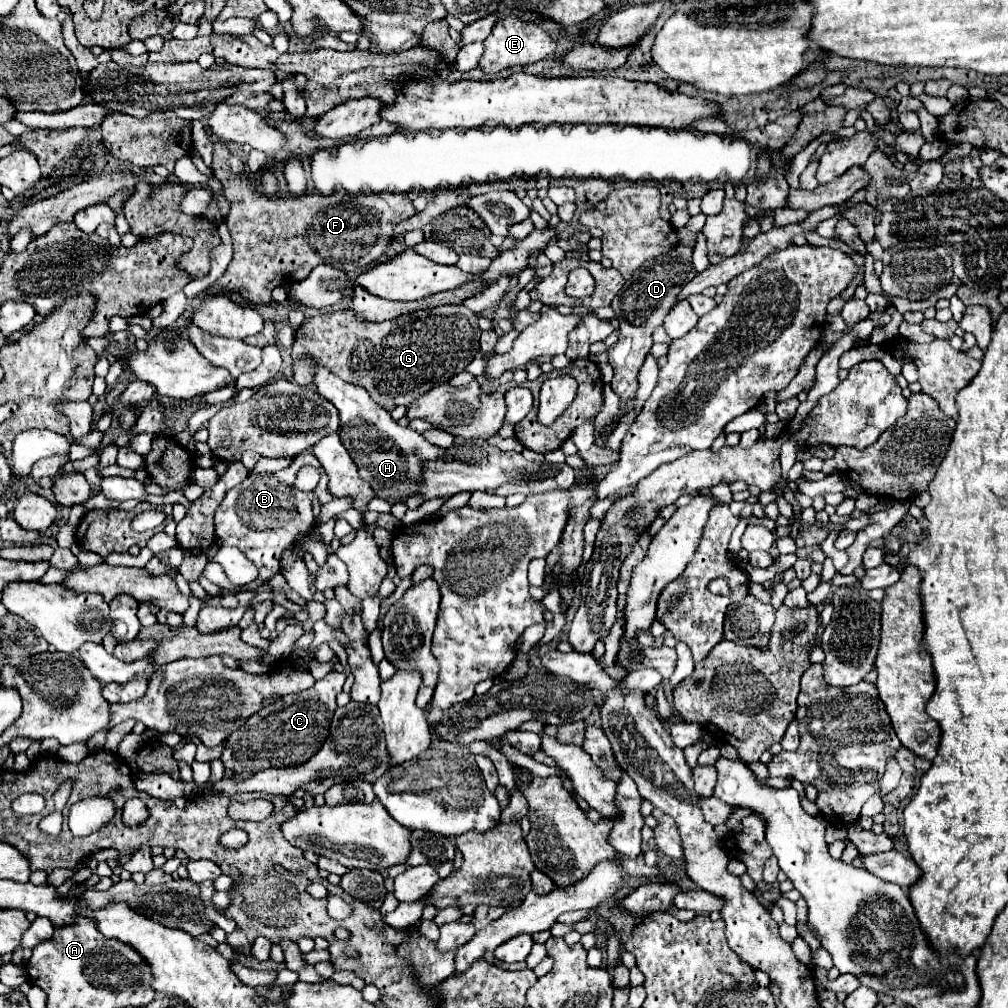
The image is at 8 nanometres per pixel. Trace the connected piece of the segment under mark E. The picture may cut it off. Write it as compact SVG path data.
M509 15L501 21L497 21L497 25L493 27L493 33L485 39L485 53L479 61L479 67L485 73L497 73L501 69L513 67L513 65L531 65L537 63L549 55L555 53L557 43L551 39L551 35L541 29L539 25L531 23L531 21L523 21L517 15Z

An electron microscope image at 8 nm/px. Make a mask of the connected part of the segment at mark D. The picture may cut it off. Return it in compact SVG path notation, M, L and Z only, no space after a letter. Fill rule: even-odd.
M677 245L667 255L661 255L653 261L645 261L645 265L641 265L633 273L633 277L623 285L623 289L617 293L617 297L611 303L611 307L615 309L617 319L619 319L619 341L615 343L615 347L611 347L607 351L607 355L609 355L609 363L611 363L613 371L615 371L611 387L621 399L619 401L621 415L625 411L627 401L635 399L635 393L639 387L637 373L653 345L651 333L659 325L663 325L665 315L673 309L673 305L677 301L677 293L681 291L681 285L685 281L691 281L697 275L697 271L691 263L691 253L693 253L691 247Z

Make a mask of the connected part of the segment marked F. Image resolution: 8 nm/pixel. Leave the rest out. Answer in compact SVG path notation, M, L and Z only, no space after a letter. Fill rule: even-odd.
M213 143L213 165L211 165L211 169L213 169L215 177L223 183L223 195L225 195L225 199L229 201L229 207L231 207L231 209L229 209L229 215L225 217L225 225L229 227L229 233L231 233L231 239L233 239L233 261L229 263L227 271L223 273L223 277L217 279L217 285L223 287L223 289L227 289L227 291L231 291L231 293L237 293L241 299L247 299L247 301L257 303L257 305L269 305L269 303L271 303L271 291L273 291L275 287L279 287L279 285L289 285L291 281L293 281L293 283L303 281L303 279L309 277L309 273L311 273L317 265L321 265L321 263L331 265L331 267L341 269L341 271L347 271L347 273L371 269L373 265L377 265L379 257L381 257L381 255L385 253L385 249L389 247L389 243L391 243L389 237L391 237L393 229L395 229L401 221L405 221L405 219L409 219L409 217L413 217L413 215L417 213L415 207L413 207L413 201L409 199L407 193L369 193L369 195L363 195L363 193L361 193L361 195L341 195L341 193L333 193L333 195L329 195L329 197L325 197L325 195L305 195L305 197L273 197L273 199L271 199L271 197L265 197L265 195L261 195L261 193L255 191L255 185L251 185L251 179L243 173L243 161L241 161L239 157L235 157L225 143Z

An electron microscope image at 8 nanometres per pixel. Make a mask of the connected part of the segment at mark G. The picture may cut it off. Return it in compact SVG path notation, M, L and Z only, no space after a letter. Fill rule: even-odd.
M445 305L435 311L417 311L383 323L353 321L353 317L349 317L349 311L317 315L307 319L295 333L291 353L294 361L294 380L300 386L312 383L315 365L319 363L329 367L343 381L365 387L373 401L377 401L377 405L381 405L387 411L393 411L397 405L407 407L419 395L427 393L435 385L447 383L451 377L461 373L475 357L479 357L479 335L481 329L477 325L477 315L463 305ZM305 354L310 355L311 359L299 359Z

